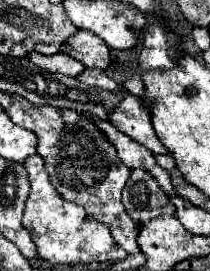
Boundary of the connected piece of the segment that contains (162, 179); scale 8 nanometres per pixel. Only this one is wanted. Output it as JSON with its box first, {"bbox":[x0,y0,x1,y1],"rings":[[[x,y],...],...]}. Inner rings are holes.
{"bbox":[91,116,175,196],"rings":[[[91,116],[91,118],[95,120],[95,124],[99,124],[99,128],[103,128],[103,132],[105,132],[107,138],[111,140],[111,144],[115,144],[115,148],[117,148],[119,158],[123,160],[123,164],[127,164],[129,168],[141,168],[141,170],[149,172],[149,174],[157,180],[157,184],[161,186],[161,190],[163,190],[167,196],[173,196],[173,194],[175,194],[175,190],[173,190],[173,186],[171,186],[169,172],[163,170],[163,168],[155,162],[151,150],[143,148],[143,146],[141,146],[137,140],[133,140],[131,136],[119,132],[111,122],[105,122],[105,120],[97,118],[97,116]]]}

